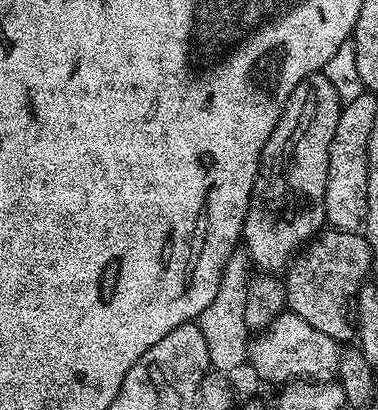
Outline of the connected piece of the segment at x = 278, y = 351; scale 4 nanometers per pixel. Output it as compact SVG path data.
M285 310L268 325L257 337L251 338L248 348L248 367L262 379L270 383L285 385L295 379L333 380L338 373L343 348L339 340L328 337L328 333L320 333L320 329L312 329L304 317L295 311Z

